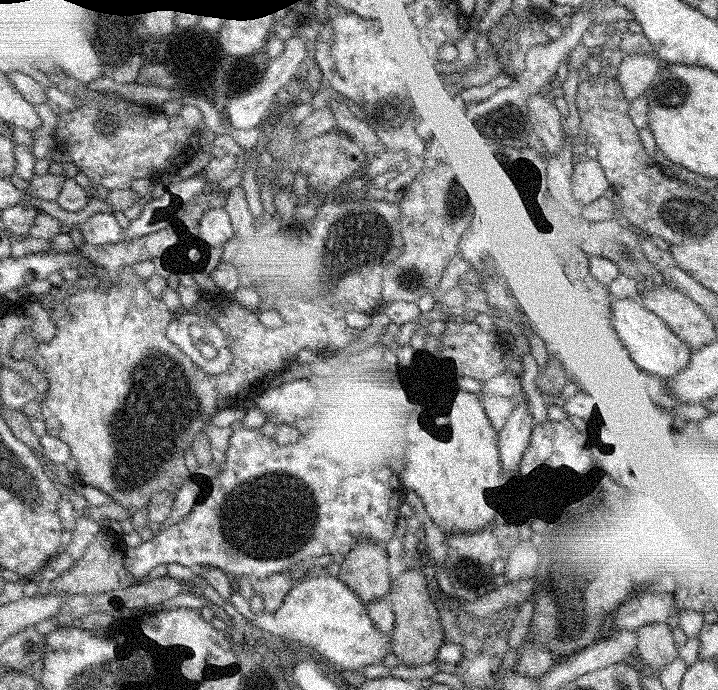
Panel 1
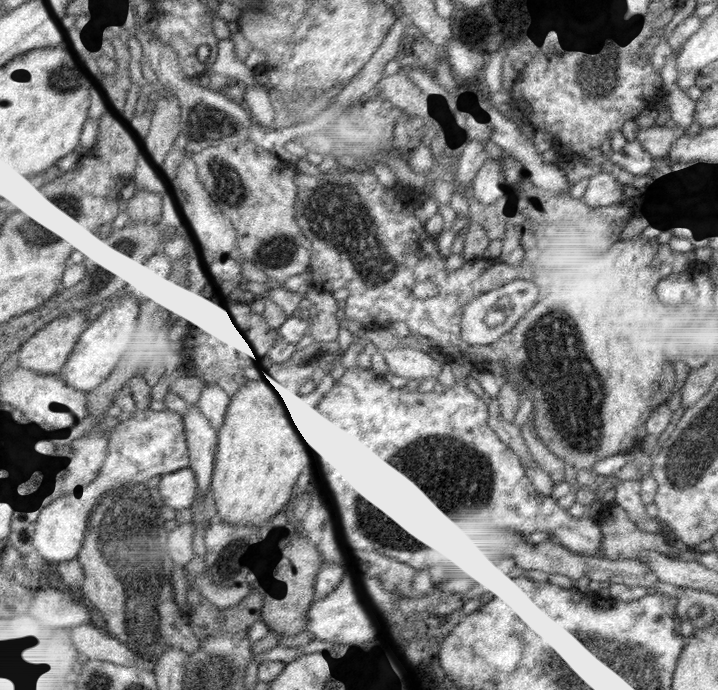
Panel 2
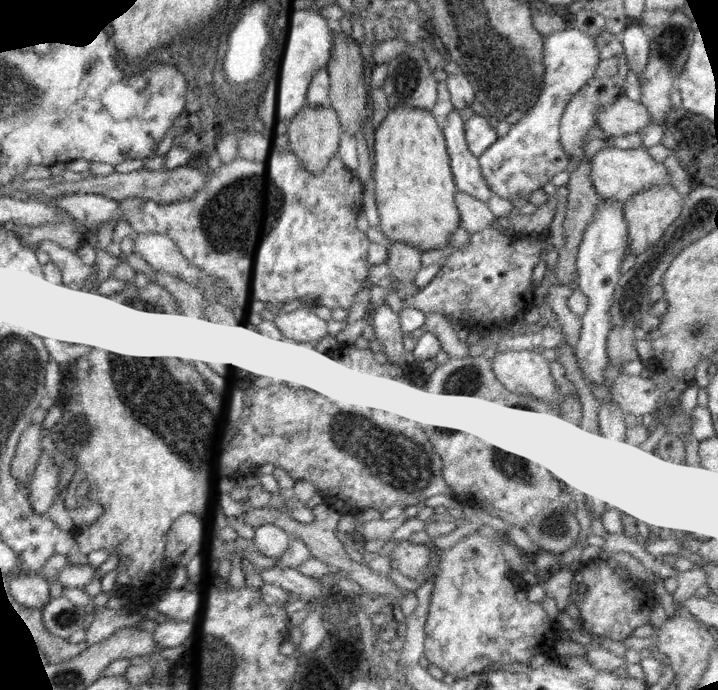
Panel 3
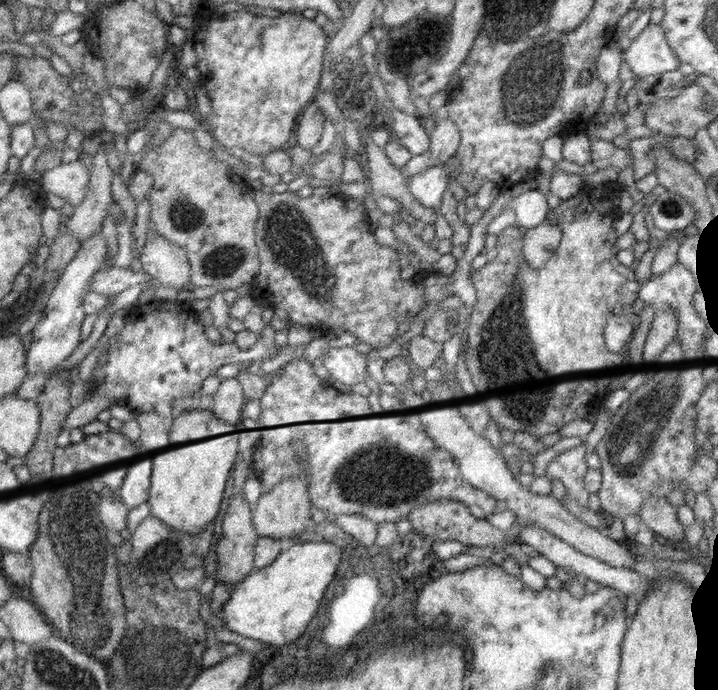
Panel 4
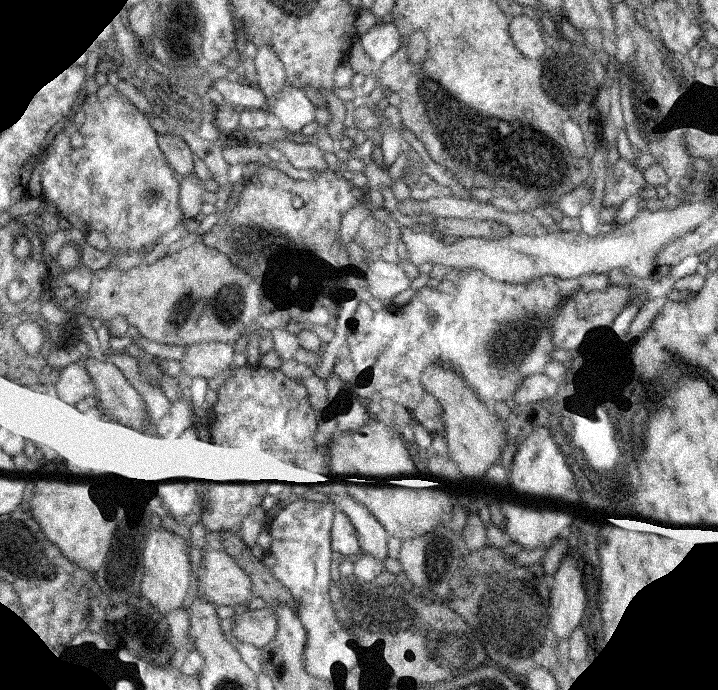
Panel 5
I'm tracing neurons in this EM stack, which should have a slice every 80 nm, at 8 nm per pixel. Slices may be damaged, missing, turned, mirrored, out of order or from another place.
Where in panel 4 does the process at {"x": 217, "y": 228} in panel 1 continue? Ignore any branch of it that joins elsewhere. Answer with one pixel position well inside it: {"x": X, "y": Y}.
{"x": 429, "y": 187}

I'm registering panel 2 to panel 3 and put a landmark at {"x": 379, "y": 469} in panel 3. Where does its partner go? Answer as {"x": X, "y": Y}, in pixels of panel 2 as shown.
{"x": 363, "y": 221}

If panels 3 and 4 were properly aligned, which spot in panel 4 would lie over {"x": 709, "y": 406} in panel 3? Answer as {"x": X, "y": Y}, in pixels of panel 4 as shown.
{"x": 7, "y": 150}

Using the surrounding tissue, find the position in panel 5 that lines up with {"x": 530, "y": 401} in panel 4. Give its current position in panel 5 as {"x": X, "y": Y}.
{"x": 553, "y": 172}

